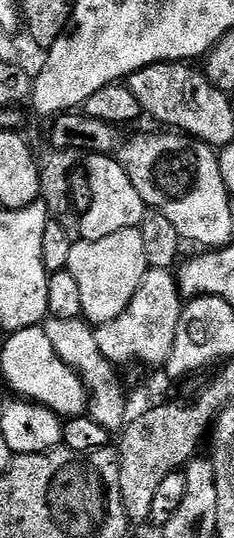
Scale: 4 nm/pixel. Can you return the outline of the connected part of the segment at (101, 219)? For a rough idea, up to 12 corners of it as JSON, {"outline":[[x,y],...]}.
{"outline":[[90,154],[79,237],[137,229],[146,207],[119,157]]}

